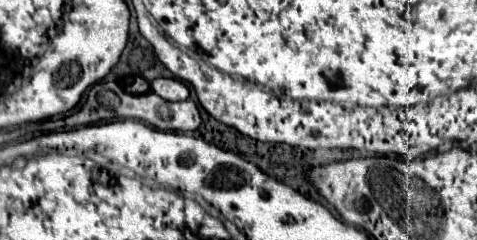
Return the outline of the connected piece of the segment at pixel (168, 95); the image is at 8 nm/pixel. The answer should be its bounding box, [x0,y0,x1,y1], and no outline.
[150,78,190,100]

